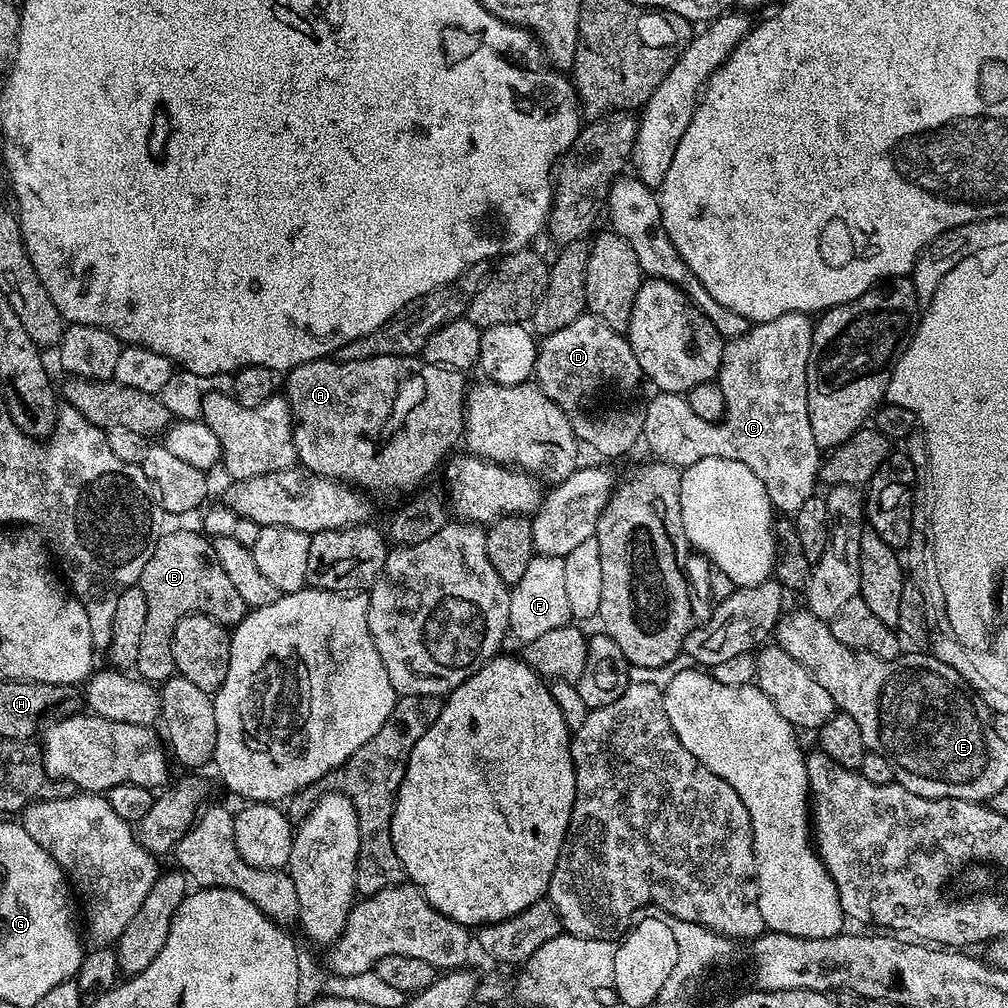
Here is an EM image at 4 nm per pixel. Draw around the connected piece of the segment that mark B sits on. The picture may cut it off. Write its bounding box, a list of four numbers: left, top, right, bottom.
[135,532,250,682]

